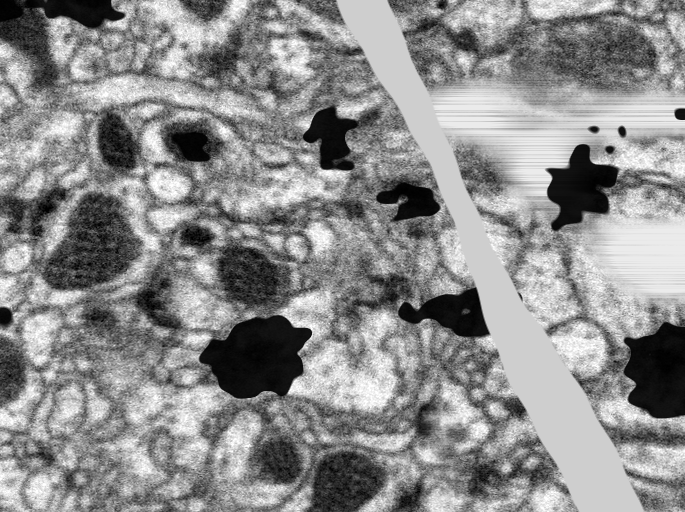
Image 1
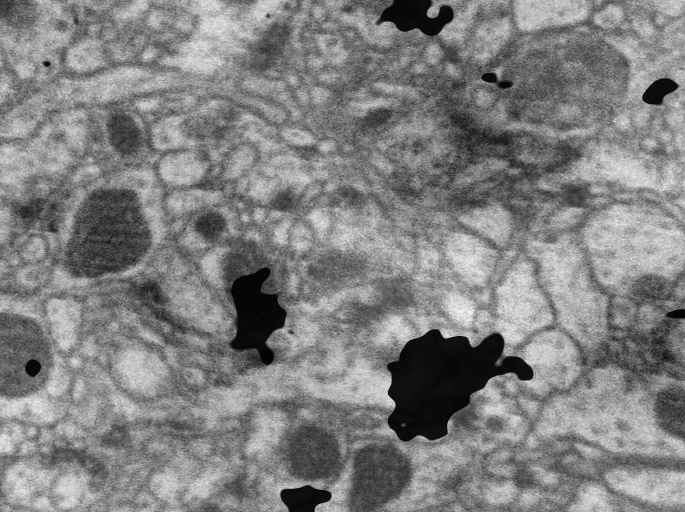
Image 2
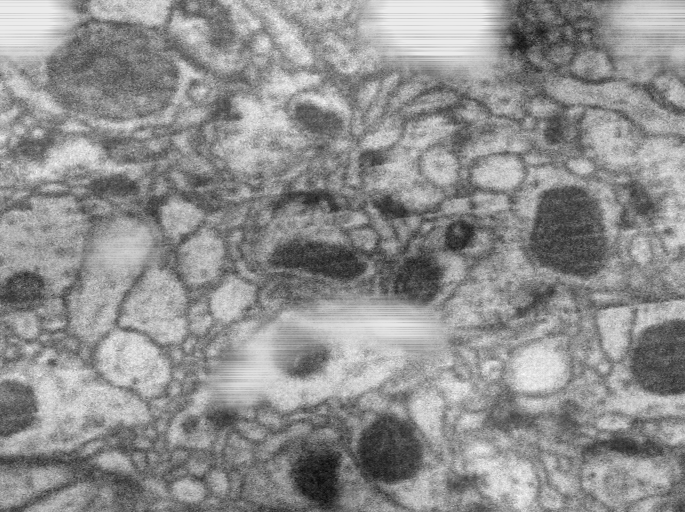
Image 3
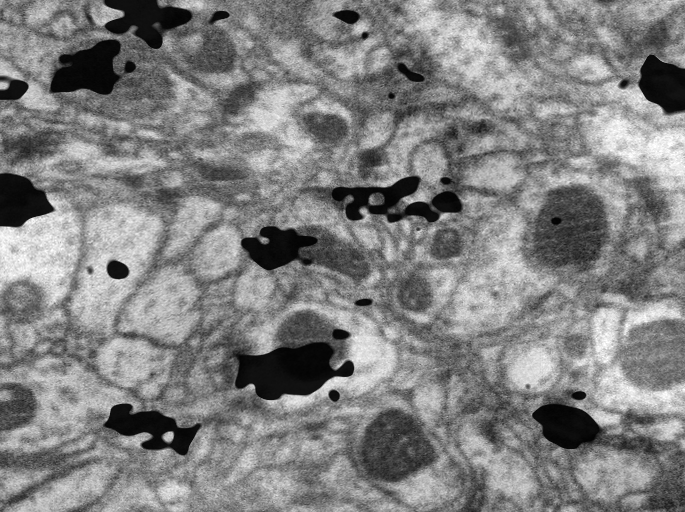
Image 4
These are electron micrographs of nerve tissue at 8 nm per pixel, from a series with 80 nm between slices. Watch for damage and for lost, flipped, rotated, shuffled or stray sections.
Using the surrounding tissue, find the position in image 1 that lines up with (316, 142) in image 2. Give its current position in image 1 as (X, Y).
(296, 156)

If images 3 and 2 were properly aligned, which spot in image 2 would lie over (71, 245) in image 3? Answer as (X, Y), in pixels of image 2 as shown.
(608, 248)

